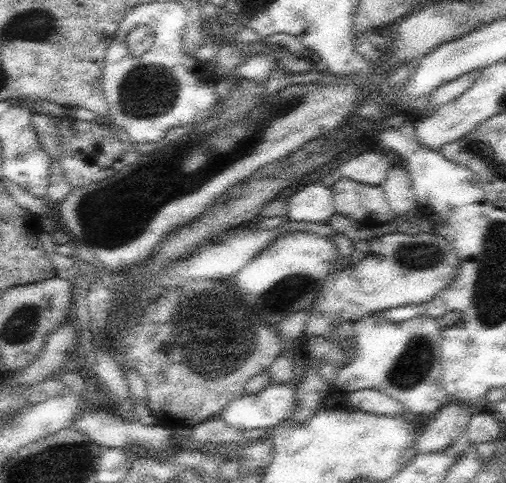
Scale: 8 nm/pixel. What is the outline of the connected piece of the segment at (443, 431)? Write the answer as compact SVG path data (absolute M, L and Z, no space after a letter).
M452 402L441 408L434 420L417 432L416 452L441 452L446 446L454 444L460 435L465 435L474 416L474 410L469 405Z

